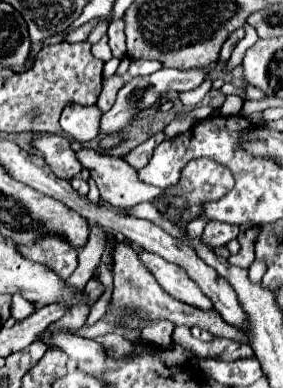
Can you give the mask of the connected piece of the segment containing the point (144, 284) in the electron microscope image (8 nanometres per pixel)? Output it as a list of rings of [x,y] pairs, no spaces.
[[[116,242],[114,244],[114,292],[112,292],[112,300],[110,300],[110,308],[106,312],[106,320],[108,322],[118,322],[124,318],[126,314],[126,308],[134,308],[134,310],[140,310],[142,314],[146,314],[150,320],[170,320],[172,324],[180,326],[200,326],[204,330],[208,330],[210,334],[214,336],[220,336],[220,338],[230,338],[230,340],[238,340],[238,342],[244,342],[244,334],[236,328],[236,326],[230,326],[228,322],[224,322],[220,318],[220,314],[216,314],[214,310],[198,310],[198,308],[192,308],[192,306],[186,306],[184,302],[176,302],[170,298],[168,292],[162,290],[162,286],[156,282],[156,278],[148,272],[148,268],[140,262],[138,258],[138,252],[128,246],[128,244],[122,244],[122,242]]]

